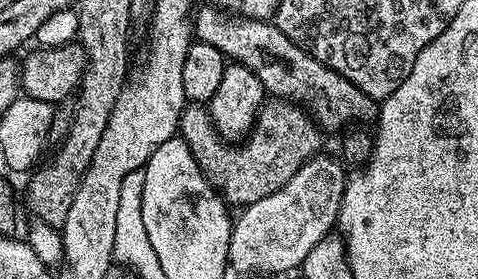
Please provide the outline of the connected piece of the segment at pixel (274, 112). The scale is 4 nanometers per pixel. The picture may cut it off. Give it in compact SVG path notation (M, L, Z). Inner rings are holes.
M281 99L263 104L249 135L241 143L231 143L216 131L207 106L202 103L190 103L183 109L178 133L188 143L202 174L230 203L264 199L264 195L272 195L272 191L284 187L304 162L319 156L318 148L324 137L323 130L303 106Z

